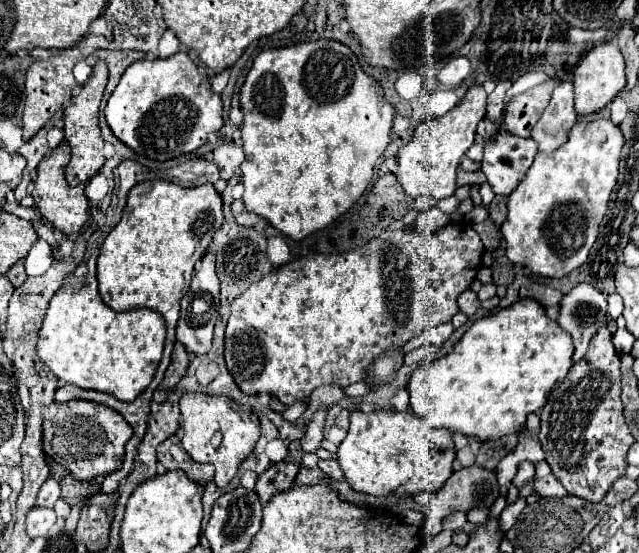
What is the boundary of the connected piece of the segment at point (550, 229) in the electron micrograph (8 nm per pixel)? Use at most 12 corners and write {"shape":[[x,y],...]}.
{"shape":[[577,122],[507,200],[507,258],[543,278],[585,264],[623,134]]}

